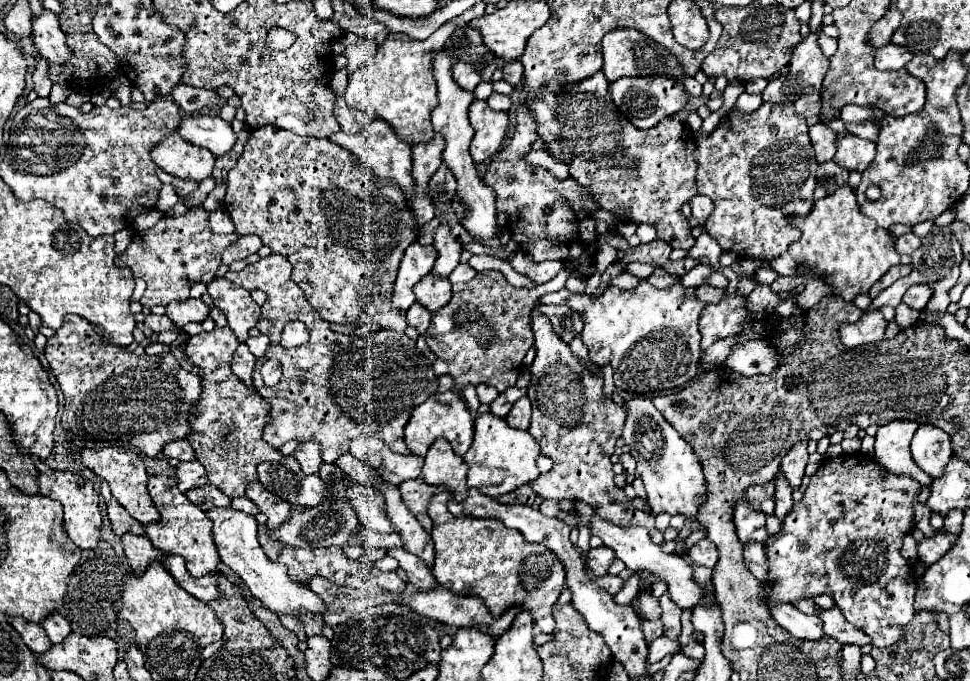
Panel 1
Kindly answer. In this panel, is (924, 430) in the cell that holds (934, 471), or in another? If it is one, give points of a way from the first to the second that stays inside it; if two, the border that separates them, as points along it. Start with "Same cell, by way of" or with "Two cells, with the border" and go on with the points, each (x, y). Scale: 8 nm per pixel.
Same cell, by way of (929, 451)

